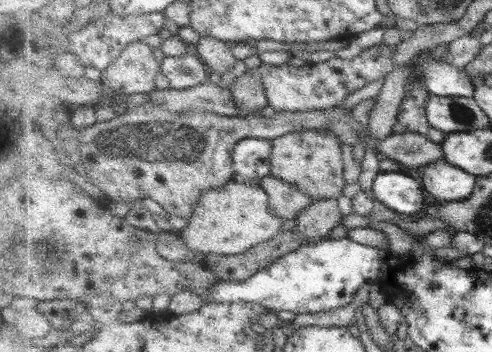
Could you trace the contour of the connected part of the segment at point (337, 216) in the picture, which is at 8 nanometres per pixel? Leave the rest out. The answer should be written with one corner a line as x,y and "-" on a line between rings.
337,199
314,200
297,217
298,223
295,229
302,241
318,239
319,237
330,235
342,223
344,217

